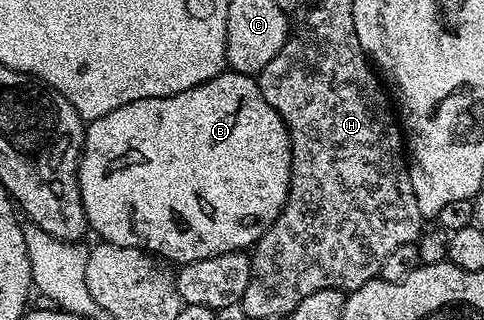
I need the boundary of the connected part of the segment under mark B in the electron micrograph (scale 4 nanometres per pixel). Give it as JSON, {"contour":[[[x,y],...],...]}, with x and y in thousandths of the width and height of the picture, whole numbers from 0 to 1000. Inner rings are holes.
{"contour":[[[463,219],[432,256],[399,269],[374,294],[277,313],[258,331],[242,331],[242,344],[209,369],[186,378],[176,400],[171,481],[163,494],[163,591],[186,722],[198,725],[207,753],[260,775],[293,775],[298,788],[326,794],[339,816],[364,813],[364,828],[370,831],[455,800],[467,788],[517,778],[543,741],[548,719],[564,706],[572,669],[581,669],[597,606],[599,566],[601,434],[581,356],[572,356],[572,344],[564,344],[564,331],[548,319],[529,241],[502,238],[475,219]]]}

